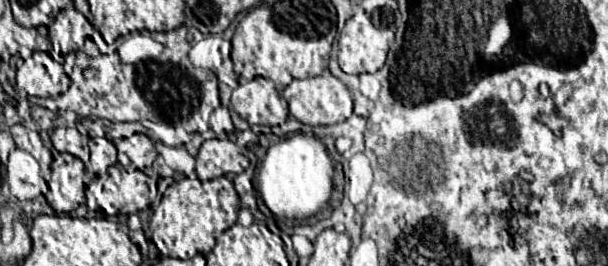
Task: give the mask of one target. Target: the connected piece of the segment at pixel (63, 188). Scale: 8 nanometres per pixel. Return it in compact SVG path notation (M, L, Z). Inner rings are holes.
M47 131L40 135L44 145L51 151L52 176L48 182L50 192L45 196L56 213L70 213L85 203L85 172L83 162L69 153L60 153L52 145Z

